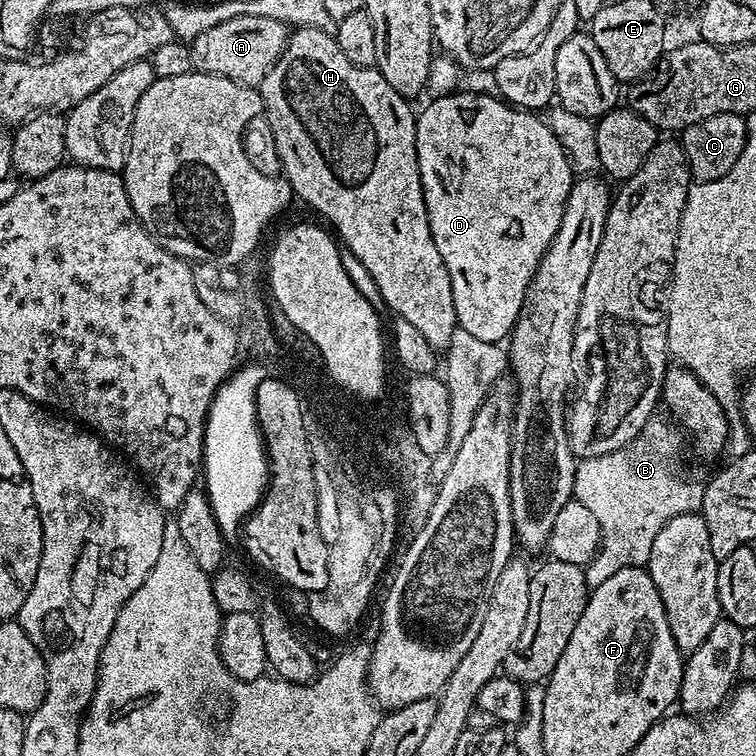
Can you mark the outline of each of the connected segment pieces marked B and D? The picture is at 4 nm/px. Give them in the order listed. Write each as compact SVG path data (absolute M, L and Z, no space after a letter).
M649 420L648 425L627 448L586 458L576 465L572 495L575 500L582 502L582 506L586 506L586 510L590 510L590 514L594 514L594 518L600 523L600 548L594 559L584 568L589 589L602 586L606 578L618 574L618 570L623 568L644 568L650 558L654 538L658 538L658 530L662 530L662 526L666 526L670 518L678 518L678 514L700 512L704 501L704 484L684 477L684 472L680 469L680 451L683 450L684 444L686 448L685 437L679 427L665 420Z
M457 90L451 94L440 94L424 109L419 109L416 118L416 153L420 167L420 181L424 191L424 201L430 222L430 234L434 234L434 246L438 246L438 254L442 254L442 262L446 262L446 270L450 274L450 290L454 290L454 310L459 328L474 334L474 338L482 338L482 342L500 344L512 335L512 328L520 317L524 299L528 293L530 282L554 238L558 234L558 226L562 226L562 214L572 185L573 161L564 153L562 142L550 130L550 126L535 111L515 107L492 94Z

